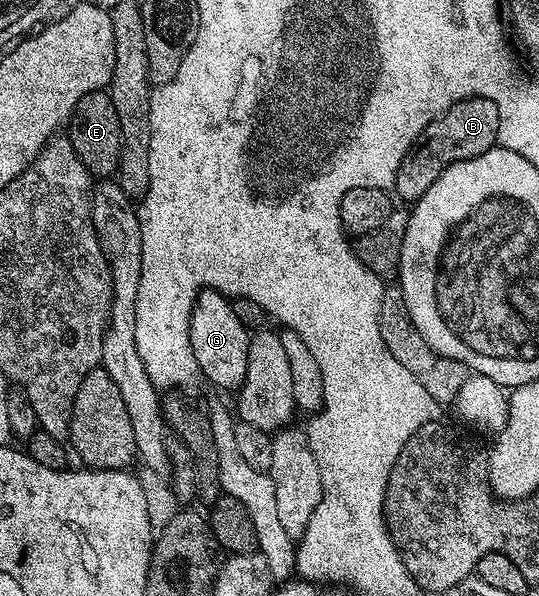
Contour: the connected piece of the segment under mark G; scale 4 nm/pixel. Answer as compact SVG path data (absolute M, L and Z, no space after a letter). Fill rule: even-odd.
M204 288L194 299L190 315L190 345L196 354L198 371L218 388L237 390L248 374L248 346L251 333L236 318L231 301L213 288Z

